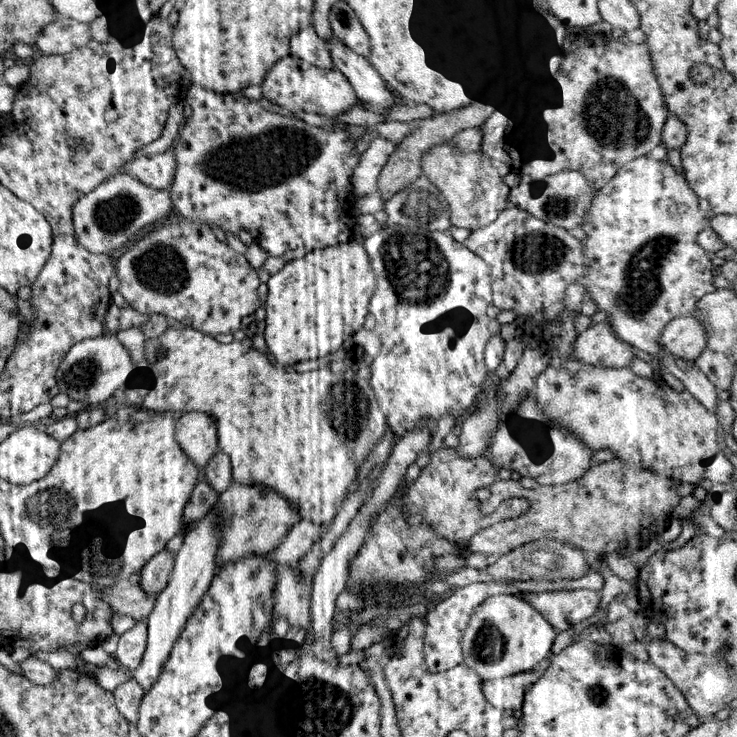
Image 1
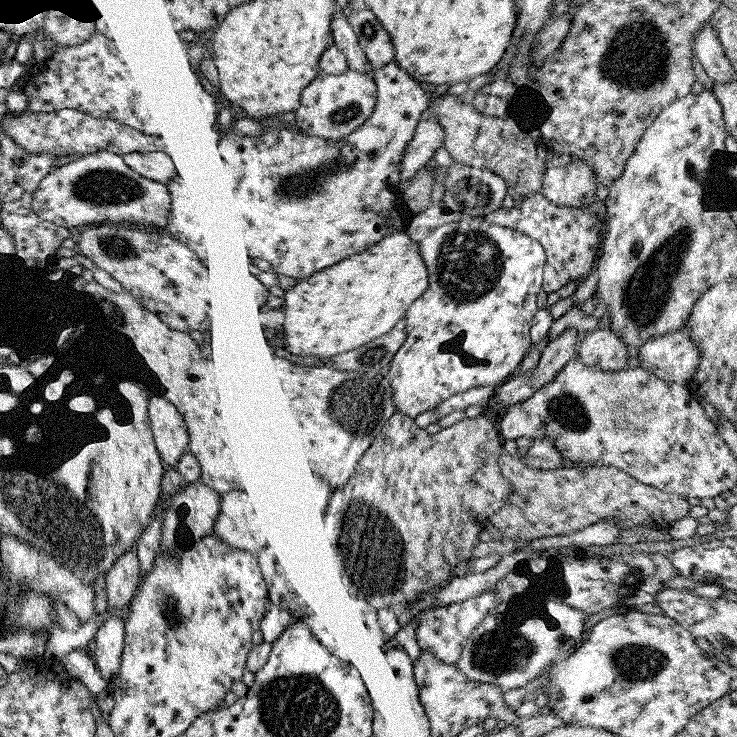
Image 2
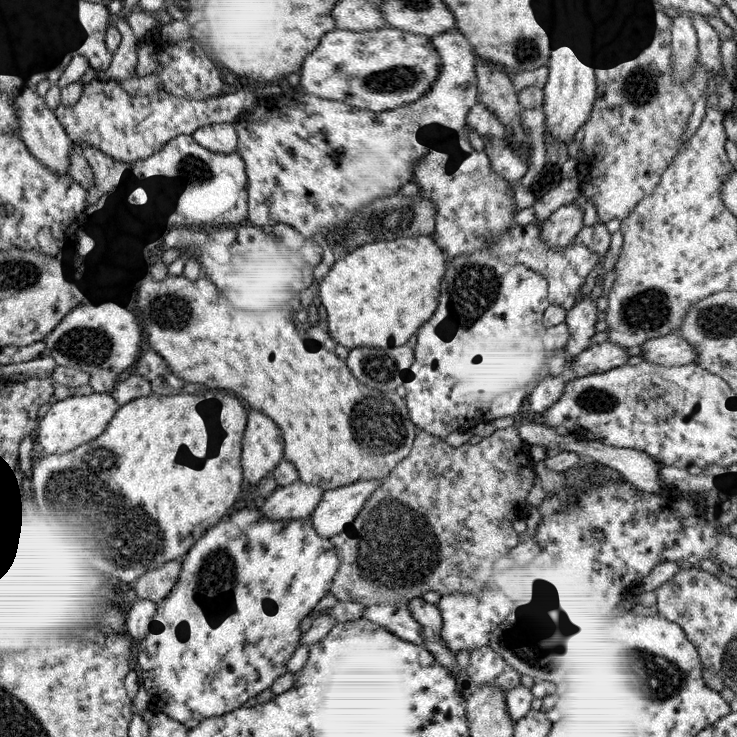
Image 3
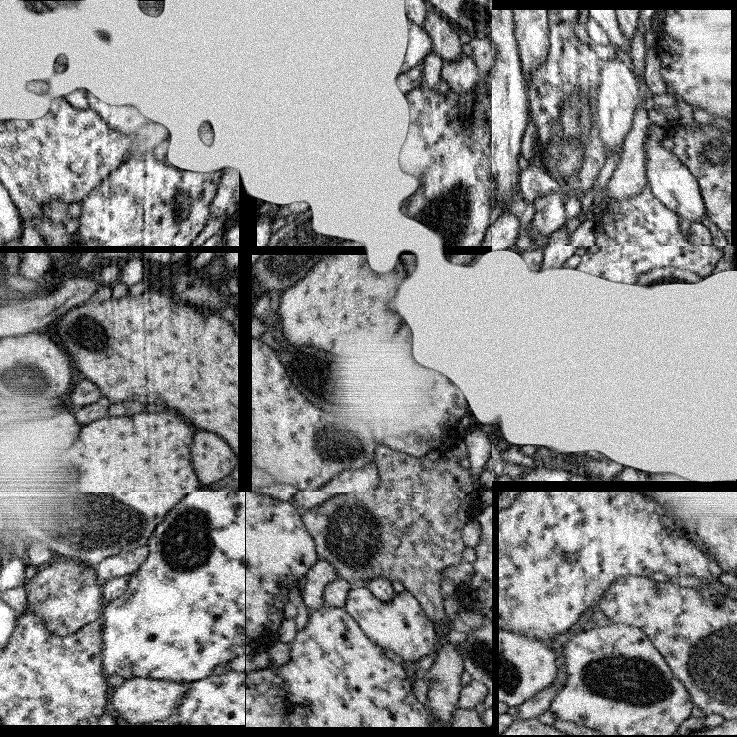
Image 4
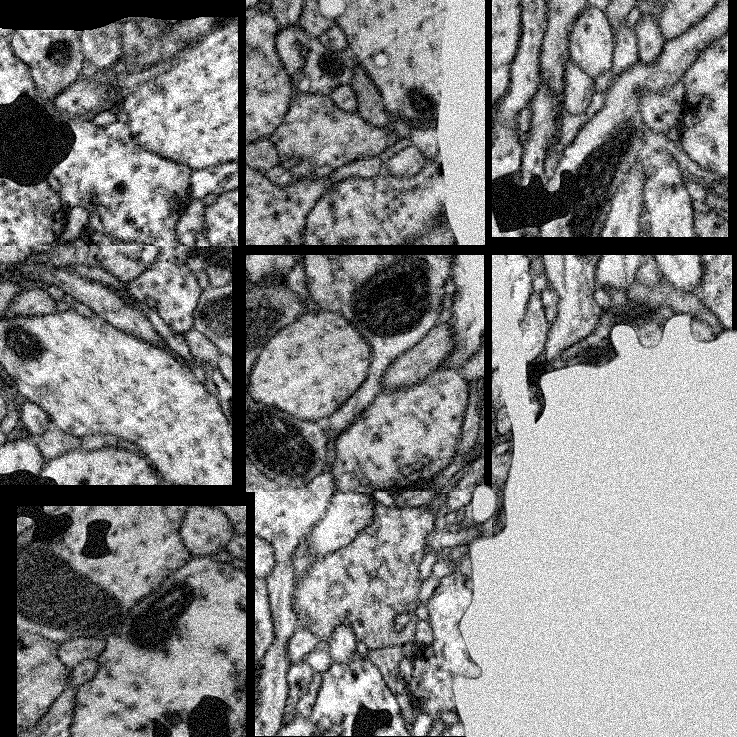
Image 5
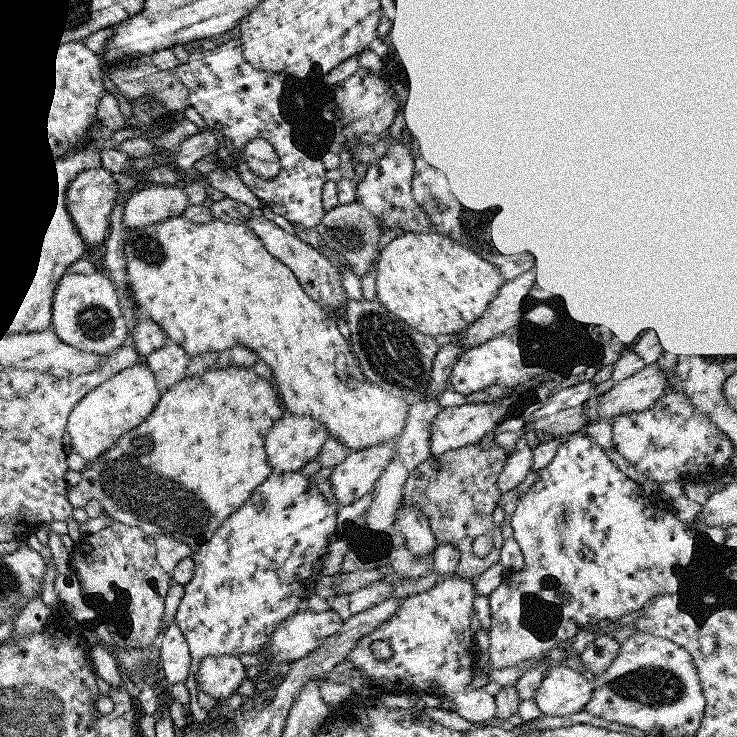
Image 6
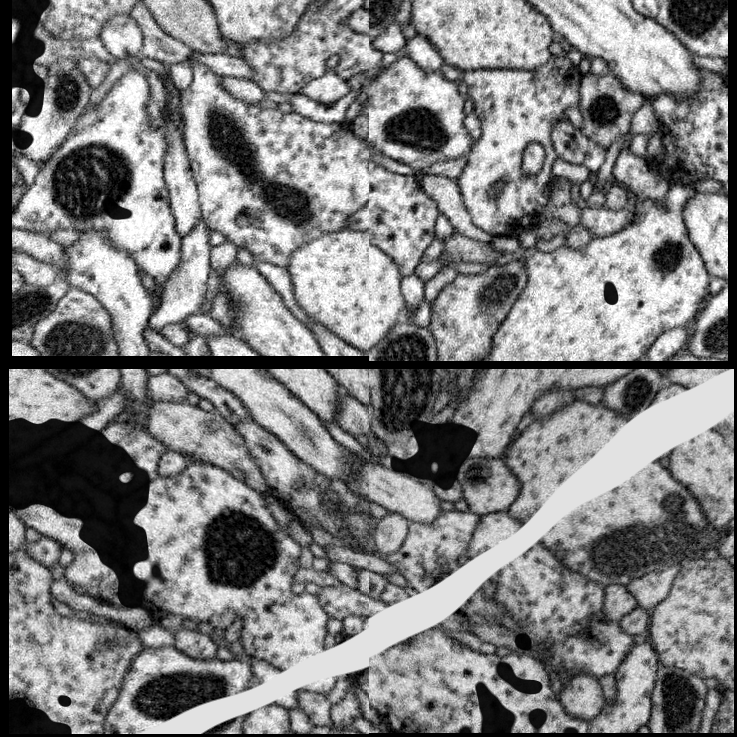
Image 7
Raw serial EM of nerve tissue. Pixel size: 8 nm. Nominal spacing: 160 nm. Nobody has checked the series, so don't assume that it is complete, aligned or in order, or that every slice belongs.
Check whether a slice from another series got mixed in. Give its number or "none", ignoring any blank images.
none

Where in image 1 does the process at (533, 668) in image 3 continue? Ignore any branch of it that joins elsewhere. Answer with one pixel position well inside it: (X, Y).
(505, 636)

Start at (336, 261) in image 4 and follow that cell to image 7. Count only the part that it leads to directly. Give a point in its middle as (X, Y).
(358, 283)

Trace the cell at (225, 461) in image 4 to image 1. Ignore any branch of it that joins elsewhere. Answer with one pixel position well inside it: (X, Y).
(197, 434)

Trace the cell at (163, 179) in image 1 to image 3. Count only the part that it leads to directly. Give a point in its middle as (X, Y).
(218, 139)

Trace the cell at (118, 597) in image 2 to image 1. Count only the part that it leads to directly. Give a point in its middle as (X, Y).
(157, 573)

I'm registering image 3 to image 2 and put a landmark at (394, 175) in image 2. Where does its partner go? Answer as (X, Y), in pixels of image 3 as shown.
(429, 165)

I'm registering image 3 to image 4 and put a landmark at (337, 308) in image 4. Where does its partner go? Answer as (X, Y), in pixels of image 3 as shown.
(383, 300)

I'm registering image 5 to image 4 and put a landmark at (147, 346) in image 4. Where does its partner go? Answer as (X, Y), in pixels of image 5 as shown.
(102, 376)

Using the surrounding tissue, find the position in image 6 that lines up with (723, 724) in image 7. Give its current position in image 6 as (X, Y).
(117, 691)

